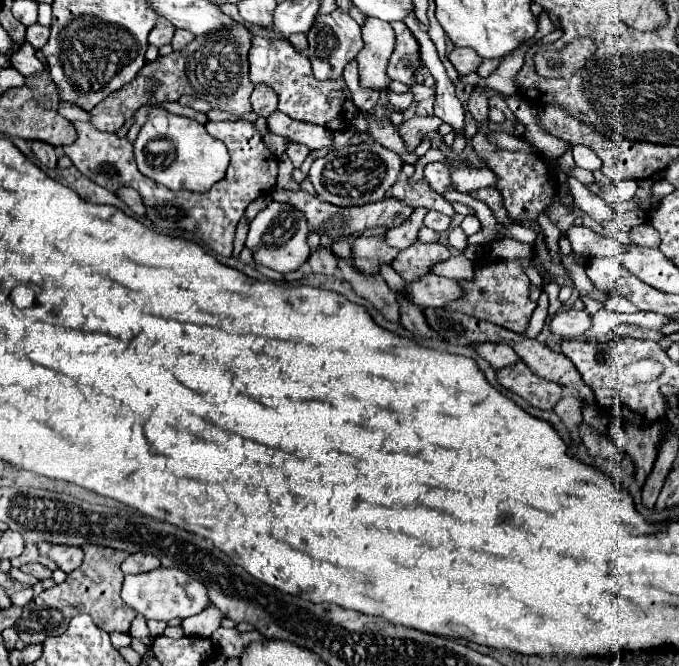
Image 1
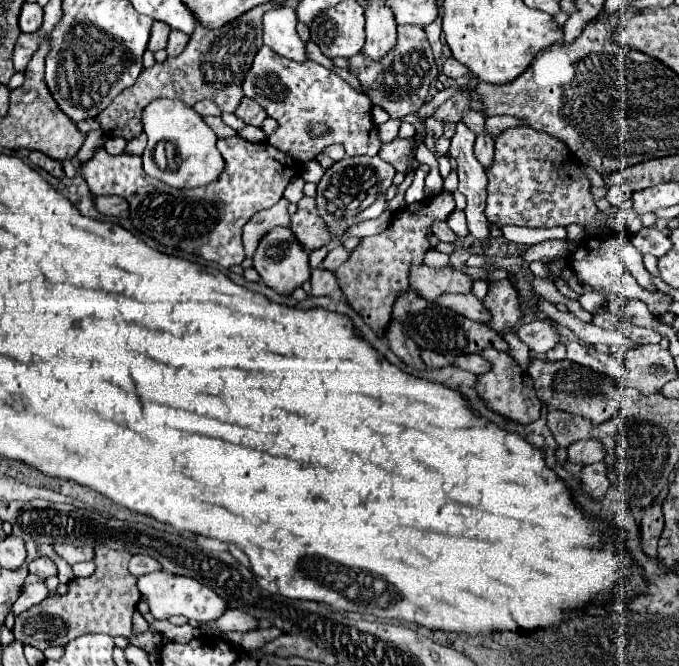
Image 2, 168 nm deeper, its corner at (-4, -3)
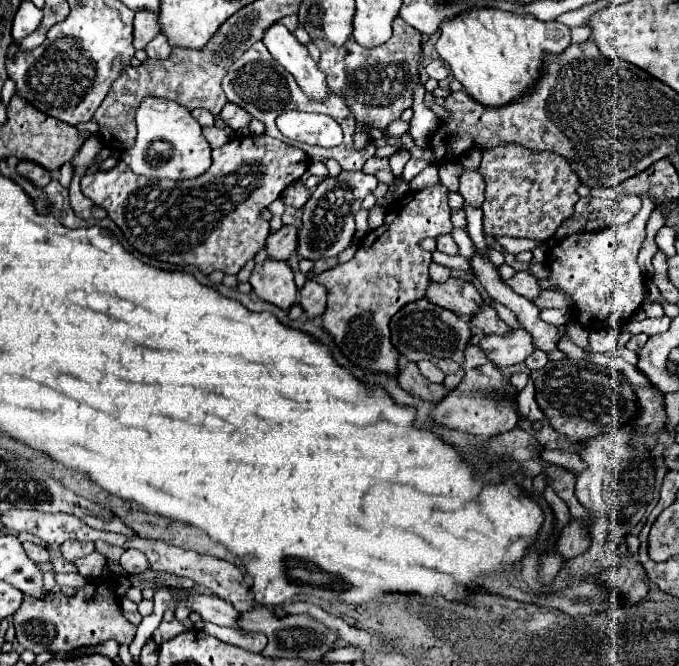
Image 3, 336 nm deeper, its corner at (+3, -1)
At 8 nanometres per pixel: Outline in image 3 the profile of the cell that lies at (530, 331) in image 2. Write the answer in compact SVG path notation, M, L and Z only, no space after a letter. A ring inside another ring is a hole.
M511 328L507 336L485 336L479 346L499 368L523 362L535 350L531 334L523 328Z

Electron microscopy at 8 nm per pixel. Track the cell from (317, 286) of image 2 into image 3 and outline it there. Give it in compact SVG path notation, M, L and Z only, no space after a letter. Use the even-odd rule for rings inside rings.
M307 280L305 286L301 288L301 298L299 298L299 304L305 310L305 314L309 318L321 316L325 312L325 300L327 300L327 290L319 282Z

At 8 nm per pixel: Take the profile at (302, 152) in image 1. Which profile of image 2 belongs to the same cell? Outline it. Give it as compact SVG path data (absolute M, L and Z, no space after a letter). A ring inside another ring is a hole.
M262 46L242 80L242 90L246 98L256 100L278 122L278 130L268 136L268 142L286 154L294 154L300 164L310 162L330 144L342 144L346 156L376 156L382 146L378 126L372 122L370 100L322 64L312 60L304 64L290 62ZM312 122L326 122L332 132L322 138L310 138L308 126Z

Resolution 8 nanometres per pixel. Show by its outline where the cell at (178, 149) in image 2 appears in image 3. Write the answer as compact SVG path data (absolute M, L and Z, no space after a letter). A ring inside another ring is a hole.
M143 98L137 108L137 142L133 148L123 152L123 162L141 176L147 178L169 178L169 180L191 180L201 176L211 166L211 146L201 134L199 122L187 108L163 98Z

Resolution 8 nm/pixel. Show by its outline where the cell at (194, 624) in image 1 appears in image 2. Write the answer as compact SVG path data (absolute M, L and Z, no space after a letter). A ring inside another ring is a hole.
M226 610L226 614L222 618L218 618L218 622L210 622L212 626L216 626L220 632L252 632L258 628L258 620L242 610Z

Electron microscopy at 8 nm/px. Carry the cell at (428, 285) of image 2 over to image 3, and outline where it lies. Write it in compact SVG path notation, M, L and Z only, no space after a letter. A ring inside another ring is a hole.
M449 278L445 282L429 282L425 298L437 306L457 312L461 318L469 318L483 304L475 286L463 278Z

